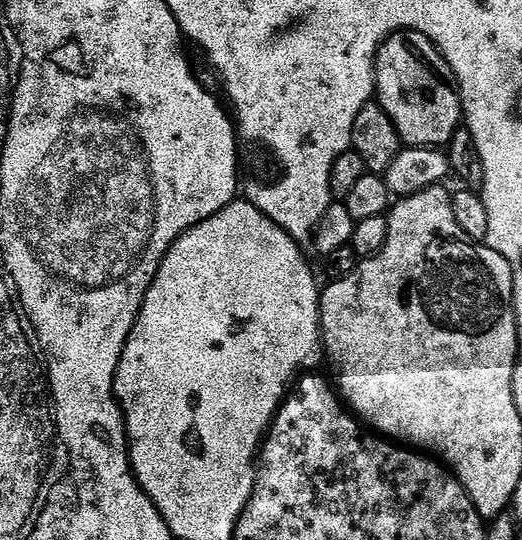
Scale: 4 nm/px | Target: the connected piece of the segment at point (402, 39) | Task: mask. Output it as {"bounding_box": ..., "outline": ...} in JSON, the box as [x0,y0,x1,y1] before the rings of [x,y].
{"bounding_box":[375,32,463,149],"outline":[[[395,32],[379,47],[375,55],[377,103],[389,114],[404,145],[442,149],[461,127],[463,101],[452,81],[446,75],[443,77],[415,48],[430,49],[429,38],[419,32]]]}

